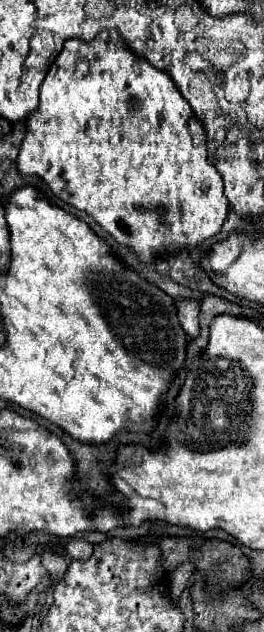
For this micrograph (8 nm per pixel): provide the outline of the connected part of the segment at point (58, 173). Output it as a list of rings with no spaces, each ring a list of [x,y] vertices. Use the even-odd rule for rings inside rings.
[[[103,31],[91,43],[83,43],[79,39],[67,41],[63,51],[57,55],[53,65],[49,67],[49,73],[47,73],[45,81],[41,83],[39,107],[37,107],[37,111],[33,111],[29,115],[25,125],[27,125],[27,133],[25,133],[25,139],[23,139],[19,157],[17,157],[19,173],[21,175],[37,175],[37,177],[41,177],[51,187],[55,197],[59,197],[61,201],[69,203],[71,207],[81,209],[87,215],[91,215],[103,227],[103,231],[107,231],[117,243],[129,247],[135,253],[135,257],[141,263],[145,263],[145,265],[153,263],[155,259],[159,259],[159,257],[163,257],[167,253],[175,253],[175,251],[181,251],[181,249],[193,251],[205,239],[211,239],[213,235],[217,235],[221,225],[223,225],[223,221],[227,219],[227,207],[229,205],[227,205],[227,199],[223,197],[223,179],[215,171],[215,167],[207,161],[205,131],[199,125],[199,121],[195,119],[195,113],[191,111],[189,103],[177,93],[177,87],[173,85],[171,77],[167,73],[155,69],[147,61],[137,59],[125,47],[125,43],[119,39],[119,33]]]

